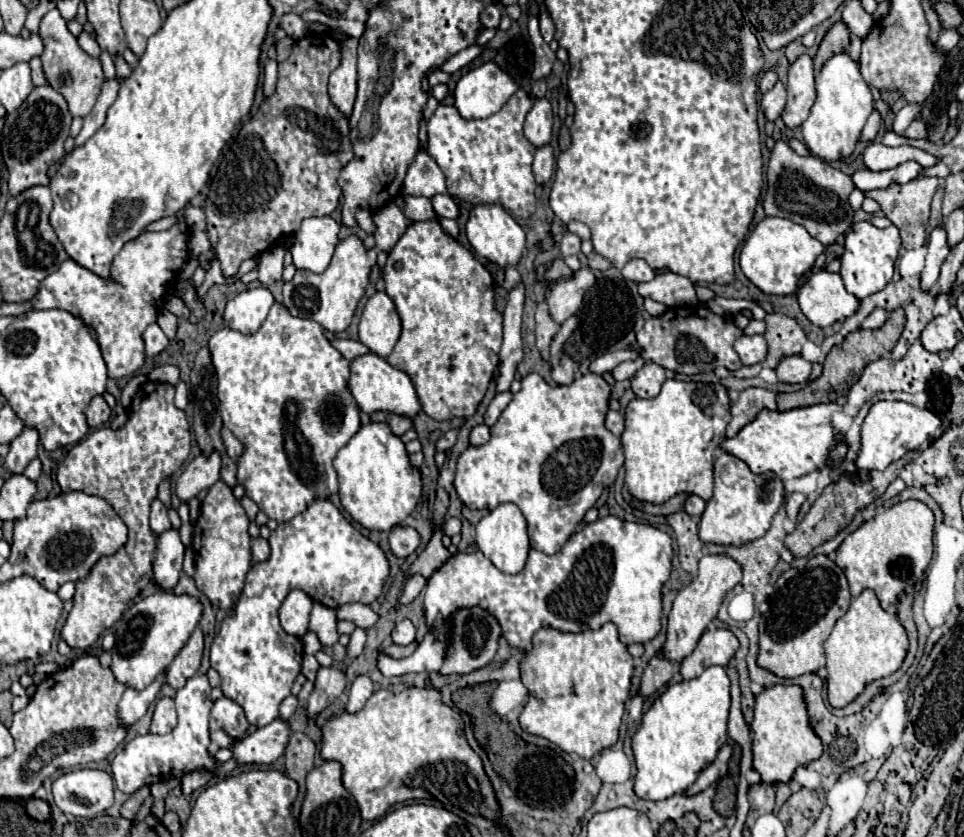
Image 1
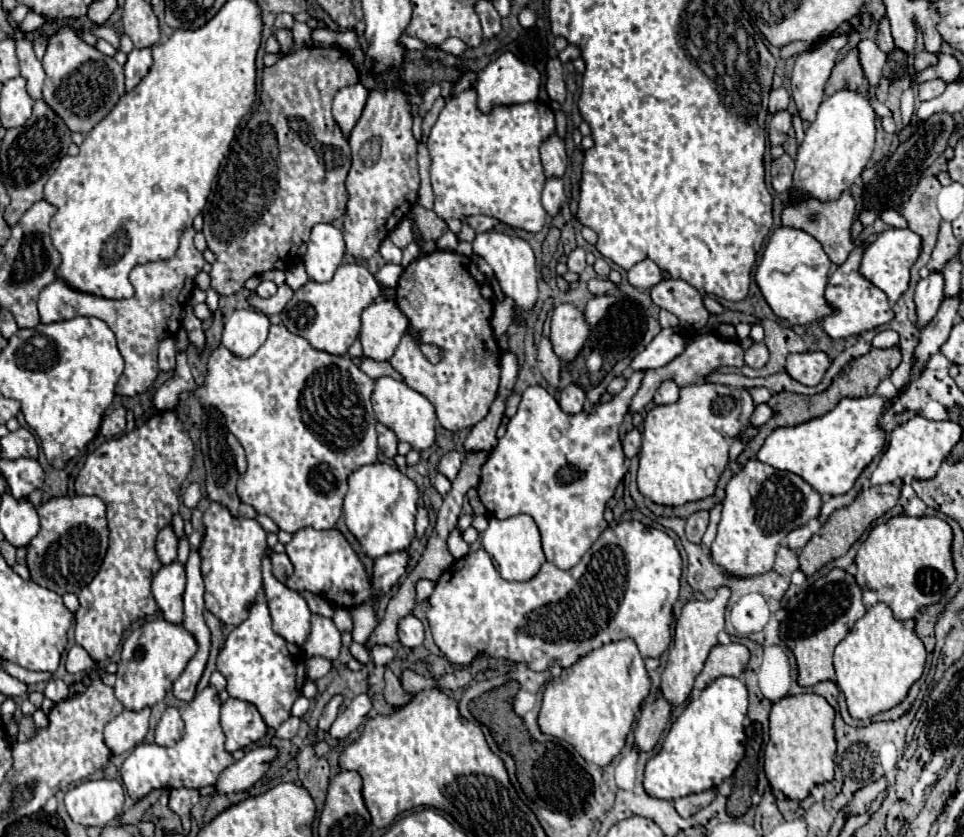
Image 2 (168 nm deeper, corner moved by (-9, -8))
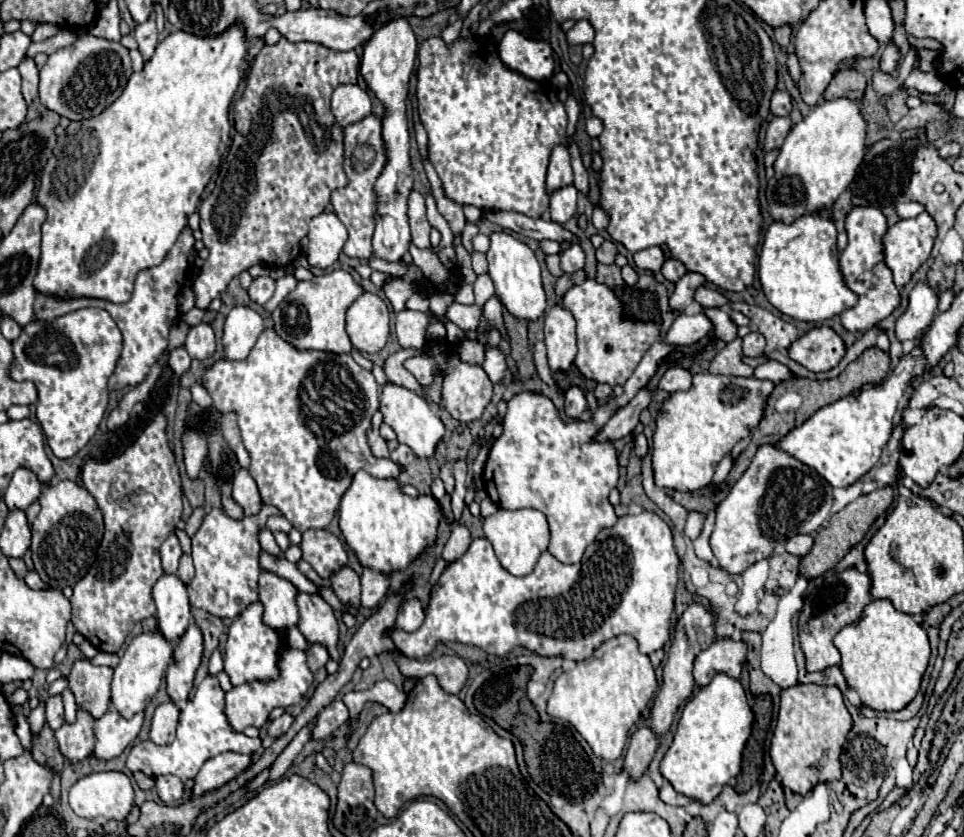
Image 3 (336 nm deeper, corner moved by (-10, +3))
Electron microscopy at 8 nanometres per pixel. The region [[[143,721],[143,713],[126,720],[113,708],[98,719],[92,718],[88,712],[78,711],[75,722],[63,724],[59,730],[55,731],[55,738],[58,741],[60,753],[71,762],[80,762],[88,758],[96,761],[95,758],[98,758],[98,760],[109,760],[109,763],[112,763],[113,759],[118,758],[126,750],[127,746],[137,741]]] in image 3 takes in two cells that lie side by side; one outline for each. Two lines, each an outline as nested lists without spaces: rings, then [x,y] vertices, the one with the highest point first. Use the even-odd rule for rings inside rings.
[[[110,708],[101,718],[95,719],[92,760],[96,761],[95,758],[98,758],[112,763],[113,759],[118,758],[126,750],[127,746],[137,741],[143,721],[143,713],[126,720],[113,708]]]
[[[78,711],[77,719],[72,724],[65,723],[55,731],[60,753],[71,762],[80,762],[92,759],[94,749],[95,719],[88,712]]]

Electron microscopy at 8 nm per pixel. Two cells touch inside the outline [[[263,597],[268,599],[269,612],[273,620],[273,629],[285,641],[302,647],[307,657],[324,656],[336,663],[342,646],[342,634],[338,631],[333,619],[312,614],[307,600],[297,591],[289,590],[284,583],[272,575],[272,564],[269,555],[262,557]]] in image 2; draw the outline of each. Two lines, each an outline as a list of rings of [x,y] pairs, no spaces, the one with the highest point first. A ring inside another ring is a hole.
[[[269,555],[262,557],[262,577],[262,595],[268,599],[273,629],[285,641],[302,647],[311,631],[312,613],[307,600],[274,578]]]
[[[312,614],[311,631],[307,641],[302,645],[307,657],[324,656],[336,663],[342,646],[342,634],[333,619]]]

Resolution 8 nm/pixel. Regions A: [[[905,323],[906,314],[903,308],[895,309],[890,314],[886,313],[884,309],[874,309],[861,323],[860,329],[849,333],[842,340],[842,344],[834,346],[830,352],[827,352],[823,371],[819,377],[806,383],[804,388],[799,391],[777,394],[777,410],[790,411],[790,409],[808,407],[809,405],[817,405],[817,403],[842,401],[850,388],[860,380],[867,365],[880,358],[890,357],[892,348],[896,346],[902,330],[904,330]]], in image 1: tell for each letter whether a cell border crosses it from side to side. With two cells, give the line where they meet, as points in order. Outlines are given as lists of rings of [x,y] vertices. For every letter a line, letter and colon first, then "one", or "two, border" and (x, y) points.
A: two, border (889, 314), (877, 328), (860, 328)

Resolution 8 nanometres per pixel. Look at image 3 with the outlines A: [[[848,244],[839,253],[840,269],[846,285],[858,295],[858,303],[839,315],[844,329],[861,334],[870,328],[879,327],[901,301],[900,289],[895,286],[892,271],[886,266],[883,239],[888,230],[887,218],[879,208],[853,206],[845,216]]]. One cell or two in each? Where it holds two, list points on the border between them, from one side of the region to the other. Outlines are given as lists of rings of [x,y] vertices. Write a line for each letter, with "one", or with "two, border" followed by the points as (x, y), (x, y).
A: one

